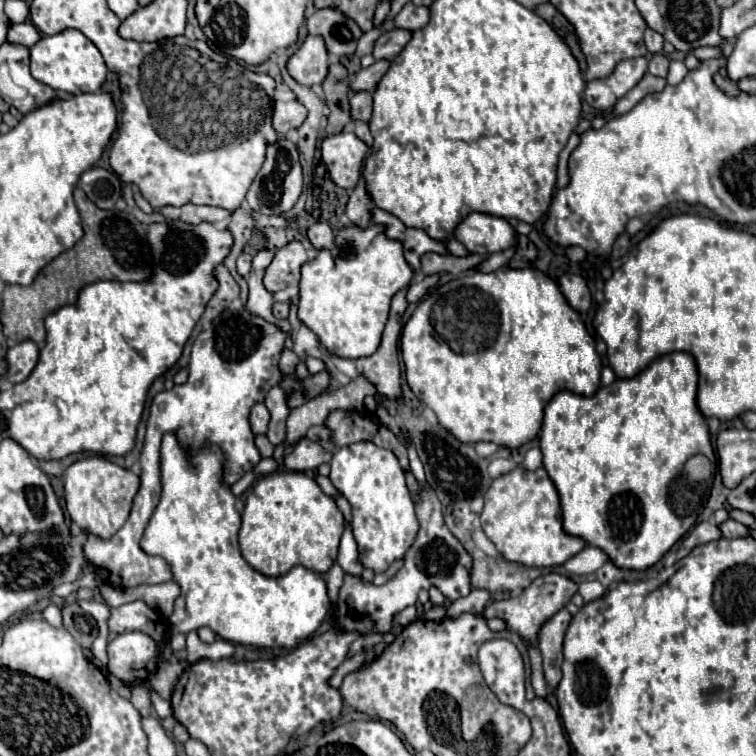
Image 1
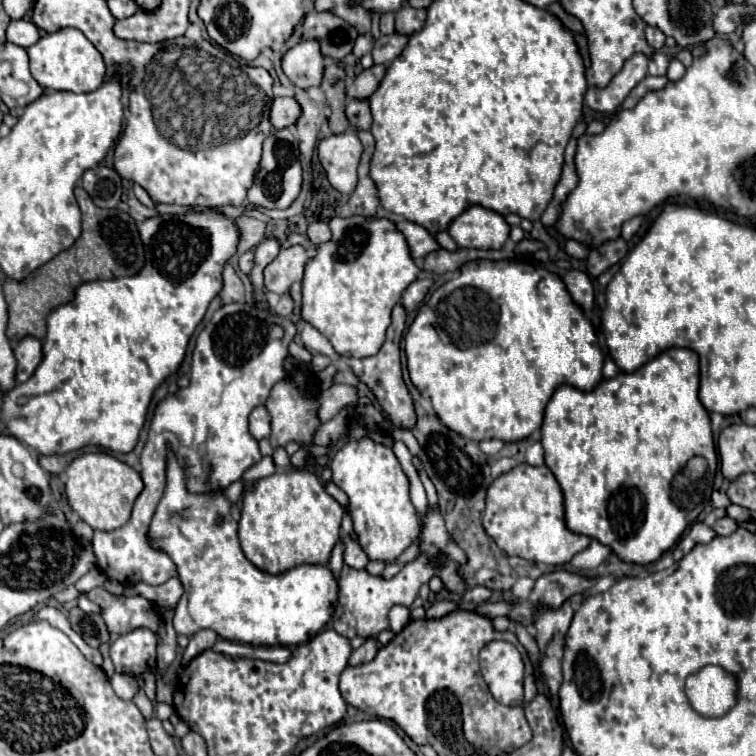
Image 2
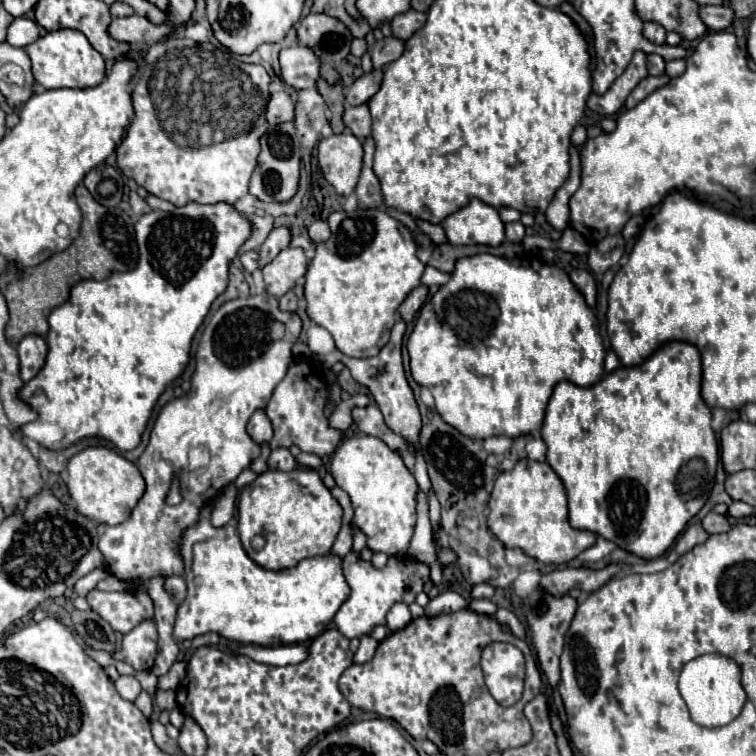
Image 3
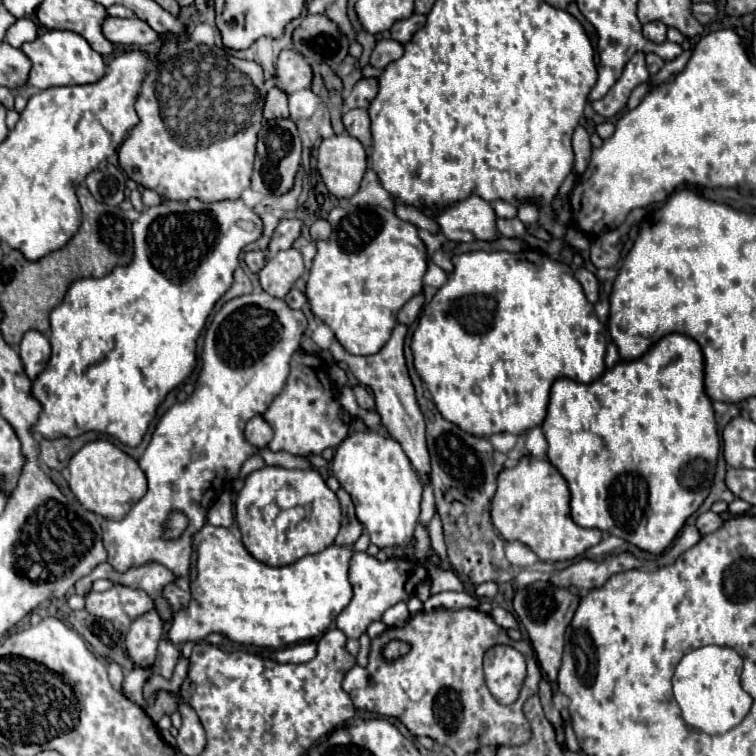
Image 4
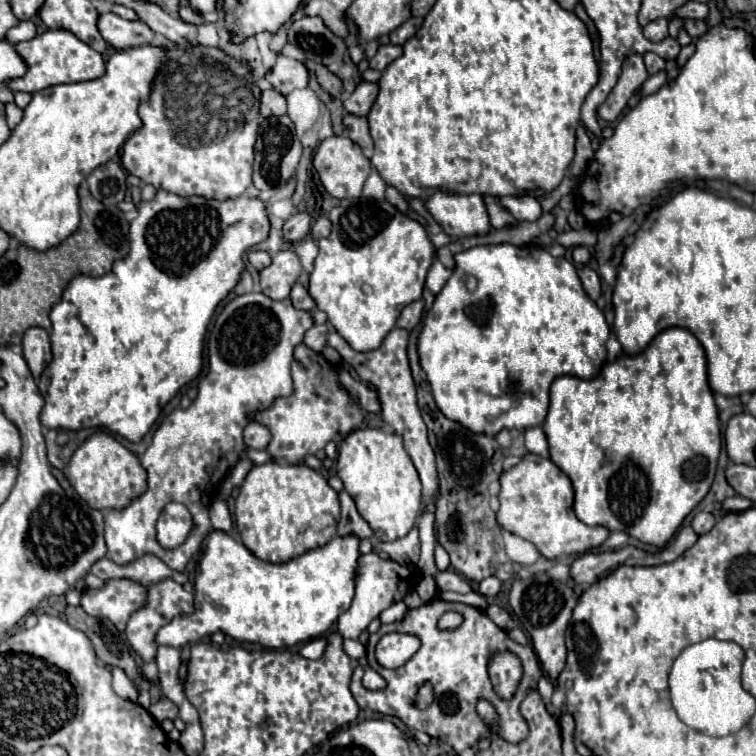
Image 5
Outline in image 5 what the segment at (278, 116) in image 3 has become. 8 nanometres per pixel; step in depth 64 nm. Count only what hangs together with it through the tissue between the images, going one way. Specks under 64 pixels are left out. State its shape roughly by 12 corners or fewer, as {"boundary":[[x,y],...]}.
{"boundary":[[264,90],[260,114],[286,114],[286,98],[278,90]]}

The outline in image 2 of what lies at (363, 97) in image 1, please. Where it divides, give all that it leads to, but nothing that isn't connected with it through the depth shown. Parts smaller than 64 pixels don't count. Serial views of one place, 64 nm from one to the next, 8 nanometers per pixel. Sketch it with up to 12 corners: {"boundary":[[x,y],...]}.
{"boundary":[[350,100],[346,116],[356,130],[372,126],[368,100]]}

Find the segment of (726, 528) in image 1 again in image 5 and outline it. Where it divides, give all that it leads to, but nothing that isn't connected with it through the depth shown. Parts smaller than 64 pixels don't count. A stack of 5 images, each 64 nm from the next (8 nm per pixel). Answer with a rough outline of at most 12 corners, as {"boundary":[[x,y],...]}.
{"boundary":[[698,512],[692,520],[696,534],[706,534],[716,524],[710,512]]}

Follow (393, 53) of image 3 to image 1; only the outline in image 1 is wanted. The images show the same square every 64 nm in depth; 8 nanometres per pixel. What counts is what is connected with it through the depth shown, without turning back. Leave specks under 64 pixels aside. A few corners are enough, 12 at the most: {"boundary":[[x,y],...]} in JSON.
{"boundary":[[410,30],[382,32],[374,46],[376,60],[396,58],[412,38]]}

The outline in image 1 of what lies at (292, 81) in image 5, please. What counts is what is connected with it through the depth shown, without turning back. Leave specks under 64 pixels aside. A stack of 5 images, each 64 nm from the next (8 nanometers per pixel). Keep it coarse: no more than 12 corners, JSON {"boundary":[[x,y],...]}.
{"boundary":[[308,36],[288,60],[288,72],[304,86],[328,74],[324,38]]}

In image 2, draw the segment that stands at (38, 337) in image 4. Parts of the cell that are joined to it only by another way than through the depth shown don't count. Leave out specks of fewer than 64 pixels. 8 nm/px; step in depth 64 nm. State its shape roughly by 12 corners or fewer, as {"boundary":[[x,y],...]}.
{"boundary":[[30,336],[14,348],[16,384],[42,360],[40,340]]}

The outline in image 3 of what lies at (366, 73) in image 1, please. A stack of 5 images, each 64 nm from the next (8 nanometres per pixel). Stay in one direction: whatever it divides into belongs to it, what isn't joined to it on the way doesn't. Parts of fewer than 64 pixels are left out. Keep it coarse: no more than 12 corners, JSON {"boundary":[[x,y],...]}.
{"boundary":[[382,70],[362,74],[348,90],[350,106],[366,104],[382,82]]}

